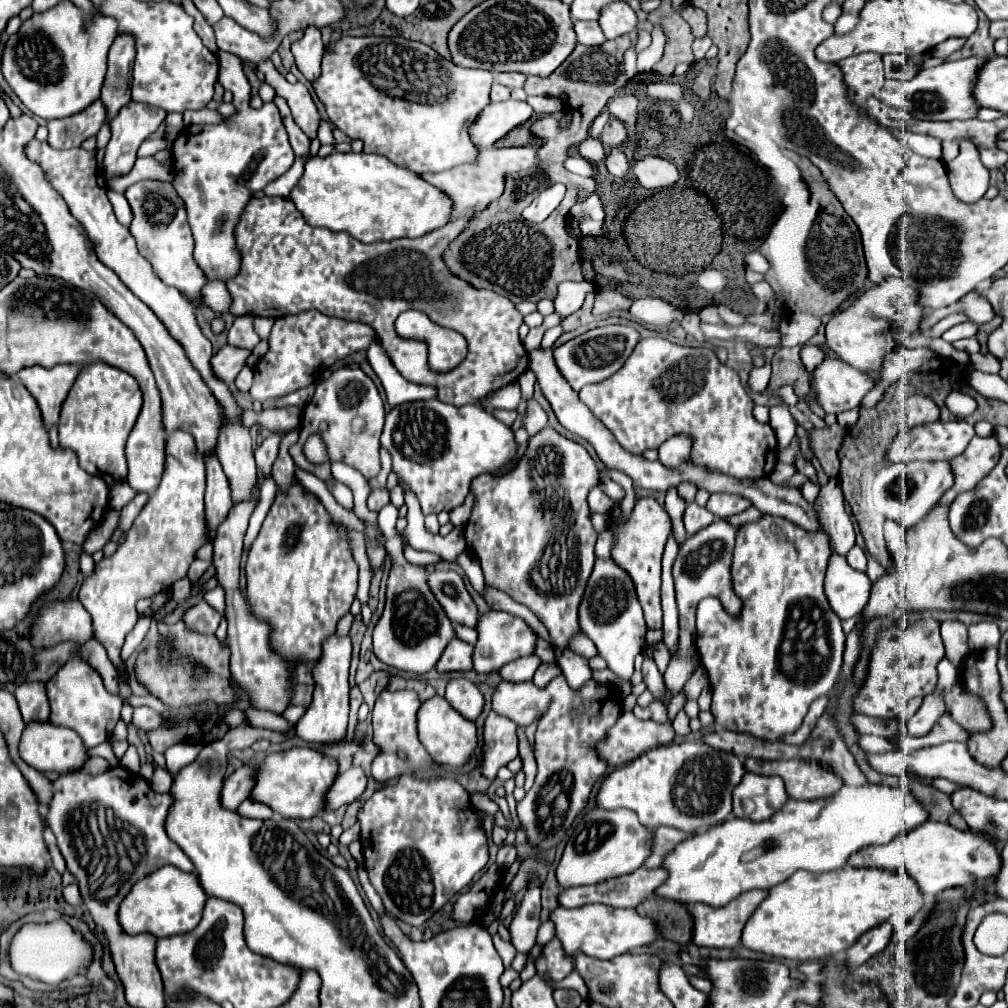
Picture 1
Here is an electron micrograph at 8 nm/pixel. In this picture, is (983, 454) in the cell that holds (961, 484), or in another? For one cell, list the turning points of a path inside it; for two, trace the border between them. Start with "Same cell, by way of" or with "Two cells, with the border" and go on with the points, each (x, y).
Same cell, by way of (972, 469)

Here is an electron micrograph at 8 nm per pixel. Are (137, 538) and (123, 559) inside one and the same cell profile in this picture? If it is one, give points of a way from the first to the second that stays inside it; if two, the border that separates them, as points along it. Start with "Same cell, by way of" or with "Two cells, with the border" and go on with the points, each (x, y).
Same cell, by way of (137, 553)

